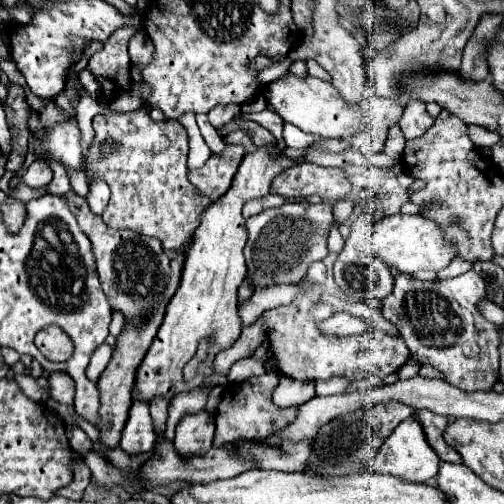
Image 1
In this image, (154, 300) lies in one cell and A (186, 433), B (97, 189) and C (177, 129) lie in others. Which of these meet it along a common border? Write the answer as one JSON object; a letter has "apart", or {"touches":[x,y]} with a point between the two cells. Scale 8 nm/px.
{"A":"apart","B":{"touches":[91,209]},"C":{"touches":[134,231]}}

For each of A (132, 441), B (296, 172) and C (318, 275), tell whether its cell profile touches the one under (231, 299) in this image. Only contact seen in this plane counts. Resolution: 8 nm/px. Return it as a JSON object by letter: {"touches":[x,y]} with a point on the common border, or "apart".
{"A":{"touches":[142,399]},"B":{"touches":[281,172]},"C":"apart"}

